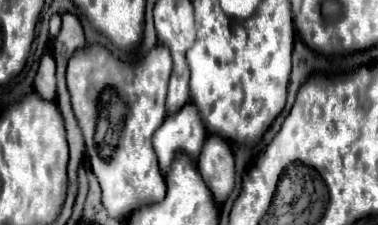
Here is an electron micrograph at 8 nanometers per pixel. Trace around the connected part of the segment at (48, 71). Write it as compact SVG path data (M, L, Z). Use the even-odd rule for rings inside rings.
M44 54L42 60L40 60L40 68L38 68L38 74L34 78L34 88L36 92L46 98L46 100L54 100L56 98L56 64L54 64L54 58L52 54Z

